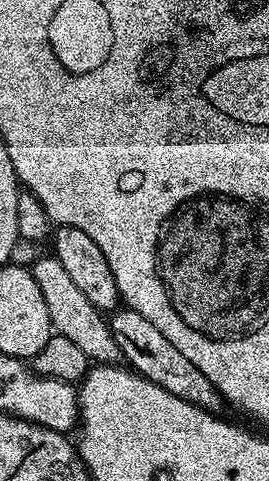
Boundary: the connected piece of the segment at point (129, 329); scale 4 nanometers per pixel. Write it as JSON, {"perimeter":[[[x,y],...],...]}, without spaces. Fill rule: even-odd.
{"perimeter":[[[128,307],[118,308],[108,318],[108,322],[111,335],[115,335],[115,343],[119,343],[122,358],[134,373],[139,373],[151,383],[163,387],[163,391],[171,391],[171,395],[179,395],[179,399],[187,399],[187,403],[195,403],[200,409],[220,410],[220,405],[223,405],[220,391],[211,383],[211,379],[207,379],[207,375],[203,375],[203,371],[199,371],[199,367],[195,367],[195,363],[191,363],[191,359],[186,359],[159,332],[155,323],[143,319],[139,311]]]}

